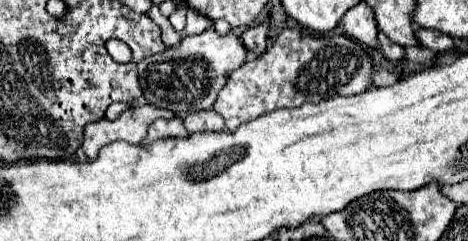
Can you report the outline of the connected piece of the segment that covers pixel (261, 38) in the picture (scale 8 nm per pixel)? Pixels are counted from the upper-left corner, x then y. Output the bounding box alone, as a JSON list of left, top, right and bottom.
[241,22,269,56]

